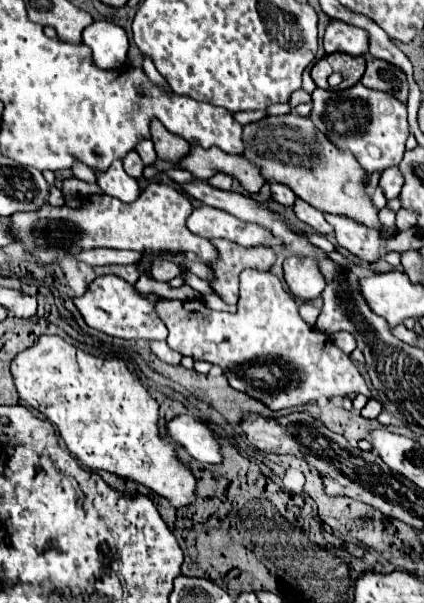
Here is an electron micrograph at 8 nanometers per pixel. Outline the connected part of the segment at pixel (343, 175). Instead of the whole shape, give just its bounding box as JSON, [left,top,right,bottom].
[244,113,400,241]

